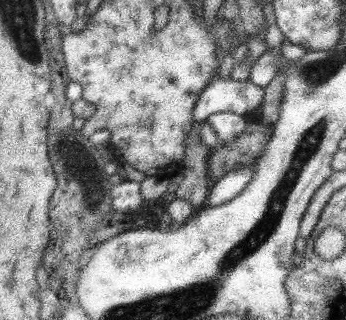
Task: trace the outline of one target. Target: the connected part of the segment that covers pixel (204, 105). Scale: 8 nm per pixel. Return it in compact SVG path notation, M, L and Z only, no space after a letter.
M215 73L208 85L198 94L192 110L192 122L202 122L216 112L257 114L262 99L261 88L247 80L222 78Z

